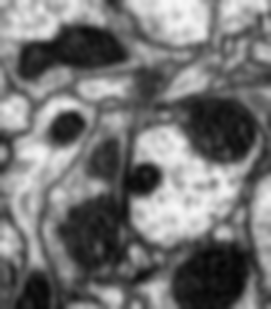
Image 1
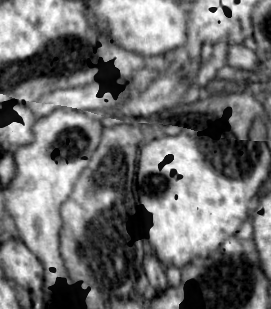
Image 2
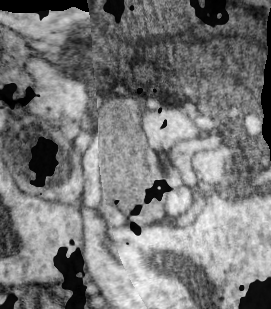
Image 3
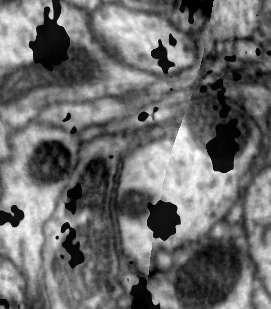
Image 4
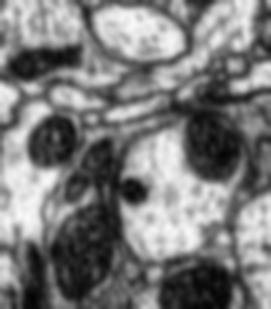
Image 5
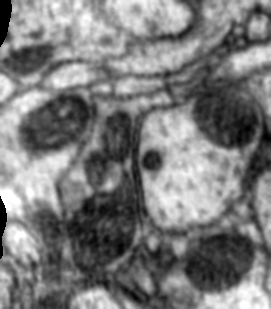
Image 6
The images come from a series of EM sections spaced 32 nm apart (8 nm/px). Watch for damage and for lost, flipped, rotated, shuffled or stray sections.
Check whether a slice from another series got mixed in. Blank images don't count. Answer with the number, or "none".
3

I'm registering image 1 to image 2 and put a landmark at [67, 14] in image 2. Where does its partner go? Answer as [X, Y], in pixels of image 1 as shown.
[86, 8]

